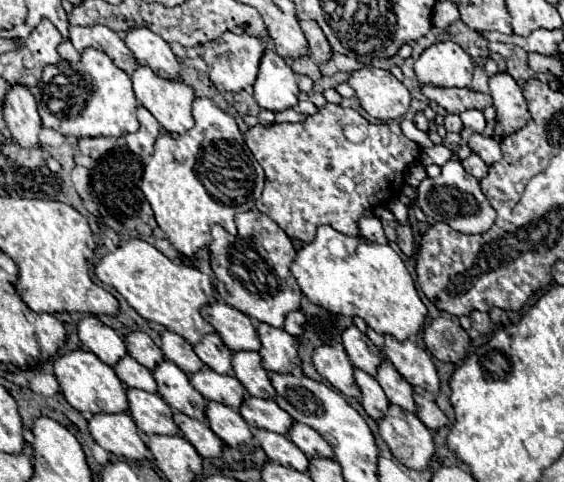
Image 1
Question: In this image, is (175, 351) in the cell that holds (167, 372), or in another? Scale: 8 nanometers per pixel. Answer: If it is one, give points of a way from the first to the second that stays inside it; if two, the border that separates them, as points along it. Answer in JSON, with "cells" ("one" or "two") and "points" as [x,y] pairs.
{"cells":"two","points":[[166,359],[171,360],[171,362],[174,362],[177,366],[179,366],[179,368],[181,368],[181,370],[183,370],[185,374],[190,375]]}

